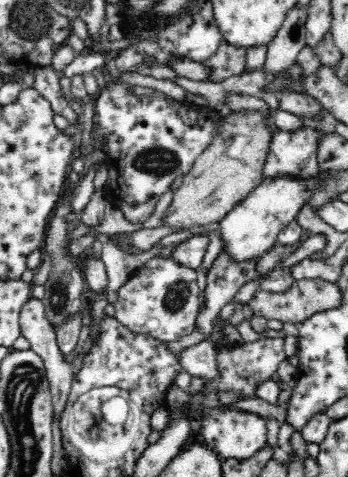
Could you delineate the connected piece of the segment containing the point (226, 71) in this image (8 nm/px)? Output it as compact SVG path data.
M223 40L217 54L209 58L207 62L201 63L205 67L209 67L209 73L211 73L211 80L209 81L217 83L229 78L229 76L241 74L246 63L245 59L246 49L234 48Z

